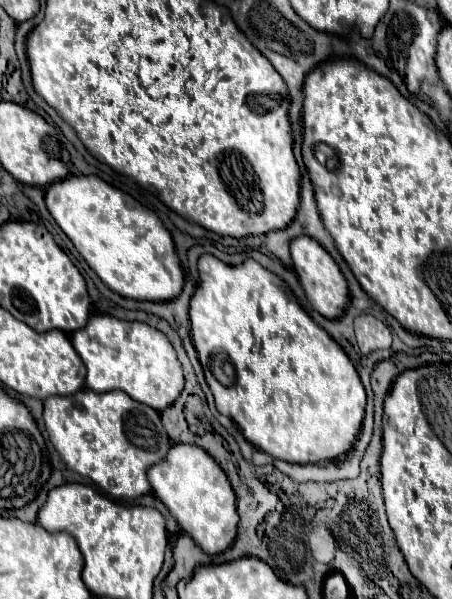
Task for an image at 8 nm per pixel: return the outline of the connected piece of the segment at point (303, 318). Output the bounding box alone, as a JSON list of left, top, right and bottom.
[190,255,366,463]

